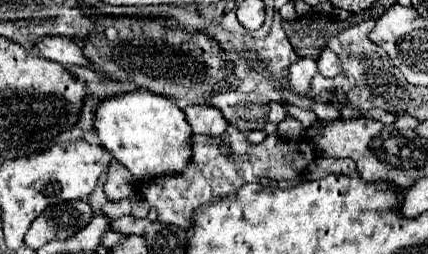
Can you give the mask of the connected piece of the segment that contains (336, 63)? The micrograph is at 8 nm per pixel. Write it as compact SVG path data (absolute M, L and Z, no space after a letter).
M324 49L318 55L318 61L316 63L318 63L318 71L324 77L336 77L340 73L340 59L330 49Z

